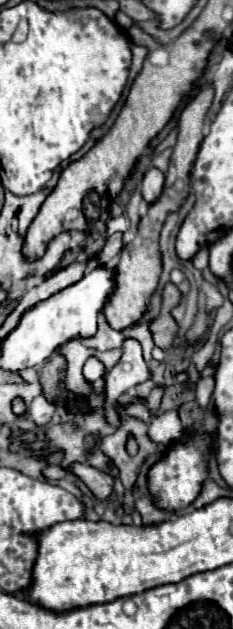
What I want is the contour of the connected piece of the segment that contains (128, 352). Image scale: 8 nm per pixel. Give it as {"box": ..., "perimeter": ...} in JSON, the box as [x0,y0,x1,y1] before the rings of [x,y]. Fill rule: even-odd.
{"box":[103,339,151,427],"perimeter":[[[125,339],[123,347],[121,347],[123,355],[119,359],[119,363],[111,369],[111,373],[107,375],[107,399],[103,403],[103,415],[105,421],[111,427],[119,427],[121,419],[119,419],[119,397],[135,387],[137,383],[143,383],[151,377],[147,363],[143,361],[143,353],[141,353],[141,345],[135,339]]]}

